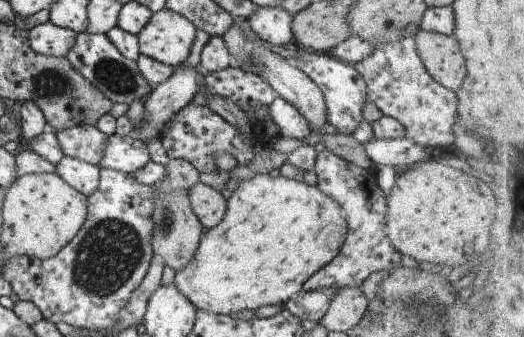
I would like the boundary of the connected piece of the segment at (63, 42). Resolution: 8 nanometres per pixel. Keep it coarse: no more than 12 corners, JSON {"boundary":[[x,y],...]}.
{"boundary":[[49,21],[29,31],[37,54],[64,57],[77,34]]}

